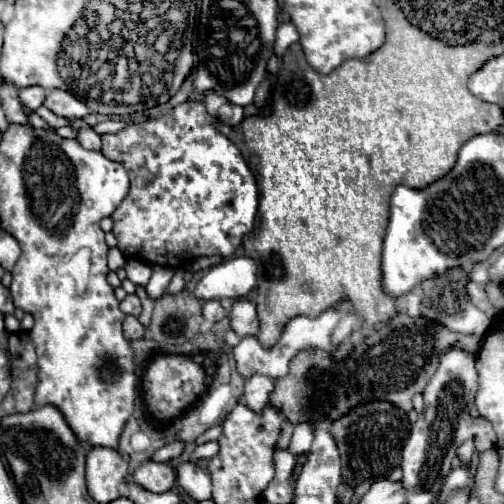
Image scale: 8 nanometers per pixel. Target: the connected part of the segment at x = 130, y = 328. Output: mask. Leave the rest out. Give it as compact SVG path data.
M127 316L125 318L125 322L123 322L123 334L125 334L125 338L129 342L143 338L143 332L145 332L145 328L141 326L141 322L135 316Z

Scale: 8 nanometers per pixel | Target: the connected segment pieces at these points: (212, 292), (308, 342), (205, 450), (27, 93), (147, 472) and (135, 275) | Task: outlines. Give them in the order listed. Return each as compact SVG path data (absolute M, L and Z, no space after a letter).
M239 256L229 258L209 268L197 282L199 300L223 300L245 298L257 286L257 266L253 258Z
M329 308L325 312L321 312L317 318L307 318L307 316L297 316L293 318L283 336L279 338L279 342L273 346L273 348L265 348L261 346L261 342L257 338L243 338L235 348L233 348L233 356L235 356L235 362L237 362L237 372L243 376L243 378L249 378L253 374L265 374L269 378L281 378L287 374L287 368L289 368L289 360L303 348L309 348L309 346L317 346L321 348L323 352L331 352L331 334L335 330L335 326L339 324L341 320L341 312L337 312L335 308Z
M209 442L209 444L197 446L197 448L193 450L193 454L191 454L191 458L189 458L189 460L197 462L199 458L213 458L217 452L219 452L219 442Z
M29 86L29 88L21 88L19 90L19 98L29 110L37 110L43 104L45 94L47 92L41 86Z
M149 460L135 470L133 480L149 492L161 494L161 492L167 492L167 490L173 488L175 470L169 464L159 464L159 462Z
M129 260L125 264L125 270L127 270L127 278L137 286L145 286L151 278L151 264L141 260Z

